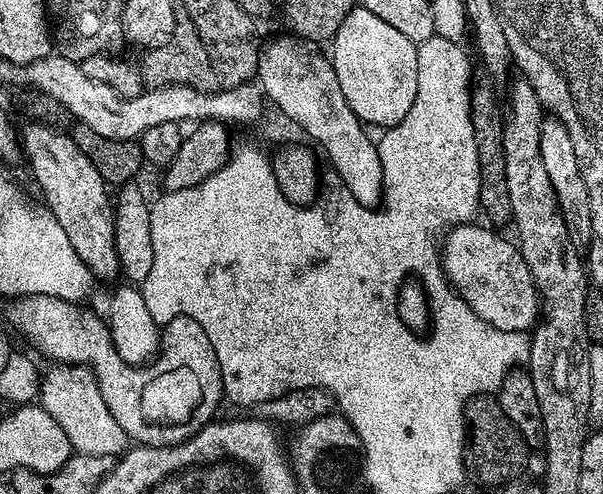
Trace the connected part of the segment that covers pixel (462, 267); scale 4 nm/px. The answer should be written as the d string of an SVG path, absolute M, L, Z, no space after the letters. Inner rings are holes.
M479 222L454 225L441 240L443 271L451 287L478 316L485 318L485 322L497 326L497 330L502 332L527 332L536 327L541 316L541 301L533 282L533 274L529 274L529 266L525 266L525 258L519 253L518 247L512 241L510 244L505 237L490 232L495 230L487 228L482 228Z

